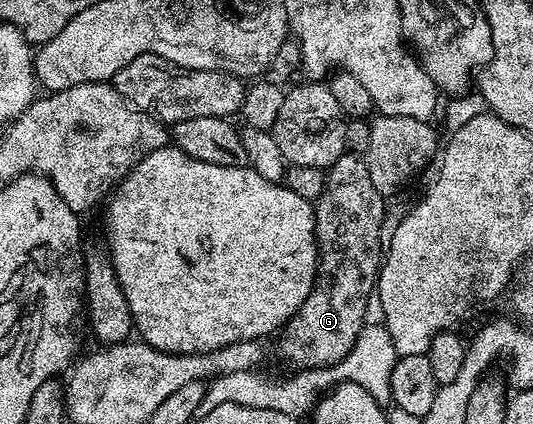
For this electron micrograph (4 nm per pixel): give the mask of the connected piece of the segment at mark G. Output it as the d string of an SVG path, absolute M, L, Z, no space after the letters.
M345 152L340 155L340 159L336 159L336 163L331 165L329 169L325 170L326 186L316 202L314 211L314 234L318 237L318 271L314 274L314 286L308 295L308 299L304 299L304 303L296 311L296 315L291 321L286 322L284 328L281 330L280 336L277 338L278 349L291 361L294 365L299 365L302 371L311 371L313 369L324 368L326 366L334 365L338 361L342 361L350 351L352 351L353 344L356 343L357 336L360 331L368 323L366 317L366 308L369 307L370 301L372 305L372 294L376 289L376 265L373 265L374 257L370 253L379 252L379 239L383 221L387 218L388 201L380 191L376 191L376 187L372 185L371 176L368 175L367 162L363 160L357 153Z

